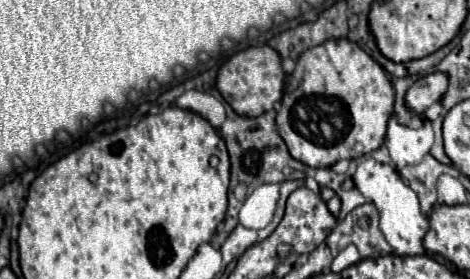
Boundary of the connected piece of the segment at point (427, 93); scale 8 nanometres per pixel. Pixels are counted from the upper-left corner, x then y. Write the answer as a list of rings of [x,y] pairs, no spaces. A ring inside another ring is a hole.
[[[433,72],[423,76],[409,88],[407,106],[413,112],[423,114],[433,102],[437,102],[445,94],[447,86],[449,86],[449,78],[445,72]]]

